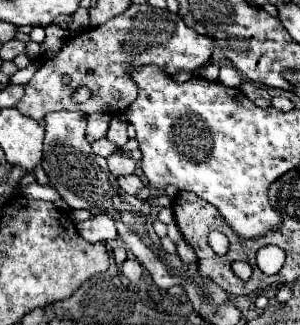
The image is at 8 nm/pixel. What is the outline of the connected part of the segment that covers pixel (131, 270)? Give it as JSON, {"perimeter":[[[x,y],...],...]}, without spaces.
{"perimeter":[[[128,258],[124,264],[122,264],[122,272],[128,276],[130,282],[138,282],[142,278],[142,266],[138,266],[136,260]]]}

